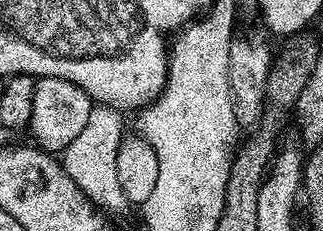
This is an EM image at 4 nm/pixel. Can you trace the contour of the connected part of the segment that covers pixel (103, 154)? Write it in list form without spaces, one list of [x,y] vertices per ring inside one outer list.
[[[95,105],[78,140],[70,140],[68,149],[62,154],[62,161],[68,174],[78,188],[96,207],[112,214],[124,214],[130,209],[128,198],[118,184],[117,154],[124,139],[122,118],[123,115],[110,106]]]

